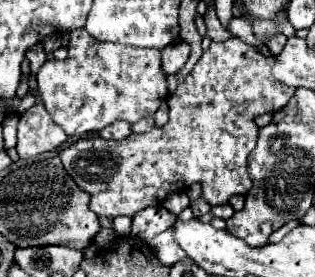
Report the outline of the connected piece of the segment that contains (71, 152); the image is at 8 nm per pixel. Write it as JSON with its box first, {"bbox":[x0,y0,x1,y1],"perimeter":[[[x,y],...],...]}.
{"bbox":[60,38,294,218],"perimeter":[[[240,38],[224,42],[212,42],[196,62],[192,72],[178,84],[176,92],[168,98],[170,120],[162,128],[152,128],[146,134],[130,134],[124,140],[104,140],[100,136],[80,138],[72,146],[60,150],[60,160],[74,182],[90,194],[90,210],[98,216],[114,218],[120,214],[132,216],[146,206],[158,206],[168,194],[186,190],[190,184],[202,184],[202,196],[212,204],[224,204],[234,194],[246,194],[252,188],[252,180],[246,172],[248,154],[256,146],[258,126],[252,122],[254,116],[264,112],[276,112],[288,104],[294,88],[282,86],[274,80],[270,68],[274,56],[264,56],[254,46]]]}

